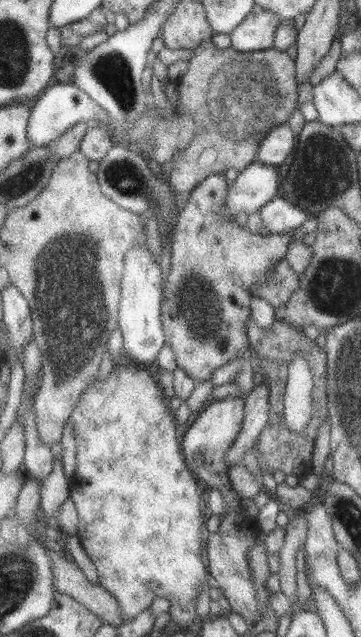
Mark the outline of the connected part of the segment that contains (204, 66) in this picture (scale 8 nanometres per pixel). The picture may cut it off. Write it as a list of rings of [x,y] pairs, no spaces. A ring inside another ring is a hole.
[[[210,39],[195,48],[188,69],[176,84],[181,111],[195,123],[193,136],[171,161],[170,188],[182,210],[190,193],[210,175],[225,175],[229,169],[242,172],[254,162],[266,134],[288,123],[299,91],[294,59],[286,52],[274,47],[251,52],[236,51],[232,46],[218,49]]]

